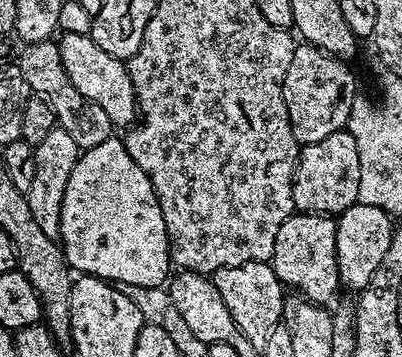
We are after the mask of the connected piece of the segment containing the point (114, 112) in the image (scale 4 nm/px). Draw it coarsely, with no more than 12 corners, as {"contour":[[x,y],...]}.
{"contour":[[62,32],[72,86],[111,125],[138,116],[129,67],[89,34]]}

